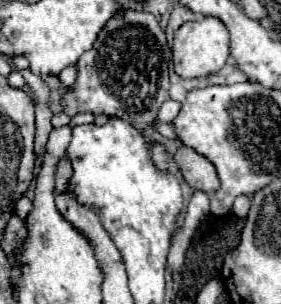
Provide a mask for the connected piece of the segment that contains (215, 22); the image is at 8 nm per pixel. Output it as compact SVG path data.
M208 16L196 22L182 24L178 32L174 34L174 44L172 44L174 72L180 78L200 78L200 76L210 76L210 74L220 72L230 56L228 42L230 42L230 34L218 18Z

